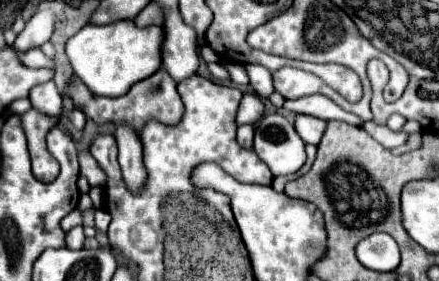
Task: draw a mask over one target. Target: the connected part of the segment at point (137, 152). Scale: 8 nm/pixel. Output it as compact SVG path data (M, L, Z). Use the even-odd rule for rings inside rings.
M117 126L115 138L119 144L119 164L123 170L125 184L131 192L141 192L147 182L147 168L143 164L143 146L133 128Z

